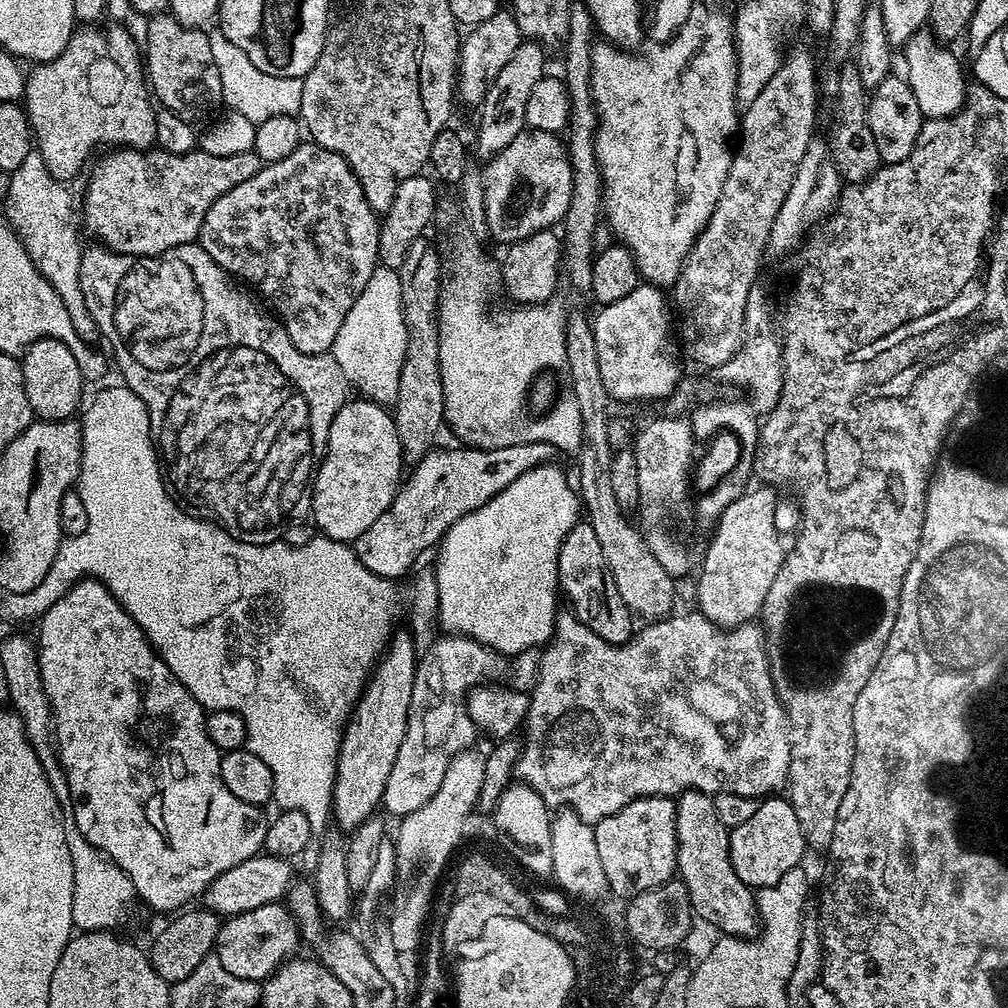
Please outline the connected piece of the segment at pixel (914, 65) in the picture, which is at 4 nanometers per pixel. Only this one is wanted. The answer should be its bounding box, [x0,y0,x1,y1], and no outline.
[902,30,964,120]

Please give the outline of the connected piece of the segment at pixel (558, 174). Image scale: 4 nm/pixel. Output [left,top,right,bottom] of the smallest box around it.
[483,130,572,246]

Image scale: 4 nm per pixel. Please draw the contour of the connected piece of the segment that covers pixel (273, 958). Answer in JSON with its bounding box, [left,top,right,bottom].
[215,903,302,982]

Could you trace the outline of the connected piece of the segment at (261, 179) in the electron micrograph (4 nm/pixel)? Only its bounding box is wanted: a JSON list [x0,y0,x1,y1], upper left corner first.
[198,142,379,356]

